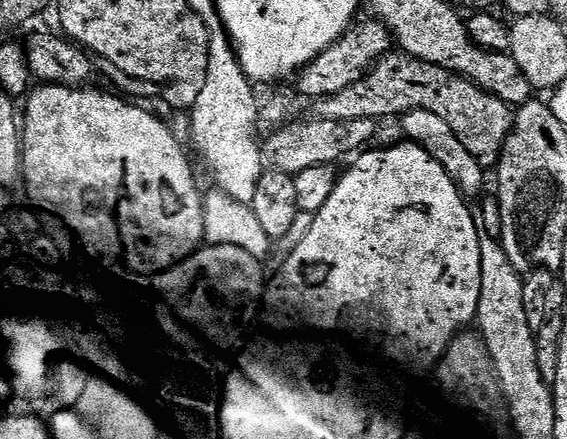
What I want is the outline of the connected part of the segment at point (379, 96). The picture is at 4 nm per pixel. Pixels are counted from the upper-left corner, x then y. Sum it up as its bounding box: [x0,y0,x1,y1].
[319,52,513,168]

